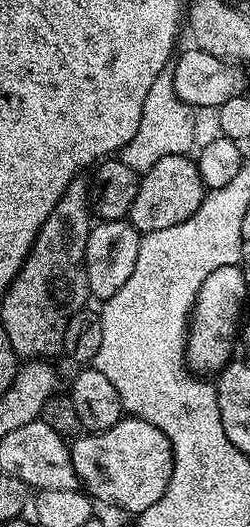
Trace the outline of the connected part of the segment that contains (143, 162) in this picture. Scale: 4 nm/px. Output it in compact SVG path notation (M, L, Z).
M165 69L150 86L142 106L142 119L138 124L138 131L130 142L120 149L118 159L134 169L137 174L142 174L161 158L170 157L171 154L182 156L191 153L197 143L196 116L197 111L178 98L177 91L174 90L173 74L169 69Z

